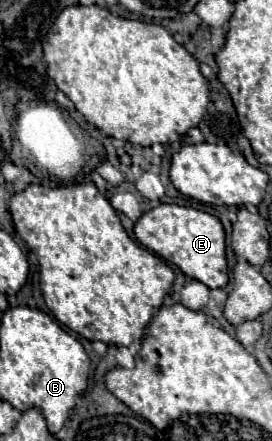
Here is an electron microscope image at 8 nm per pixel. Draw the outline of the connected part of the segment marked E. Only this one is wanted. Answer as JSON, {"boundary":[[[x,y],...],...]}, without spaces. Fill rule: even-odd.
{"boundary":[[[162,203],[146,211],[134,225],[136,239],[150,251],[154,251],[164,261],[176,265],[188,277],[204,283],[210,289],[226,287],[228,265],[226,265],[226,235],[218,217],[198,211],[192,207]]]}

